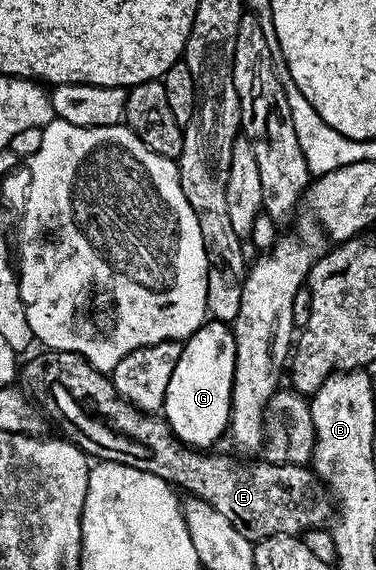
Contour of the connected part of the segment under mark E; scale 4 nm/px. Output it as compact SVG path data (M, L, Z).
M40 350L37 356L29 355L23 361L22 367L18 373L19 383L22 385L23 391L34 401L35 407L39 409L45 417L48 416L61 428L63 435L71 440L73 444L77 444L89 457L95 458L97 461L109 460L110 462L118 462L126 466L134 466L134 470L146 470L150 474L154 474L158 478L168 481L169 484L177 489L185 488L188 494L191 494L197 500L205 500L210 506L214 506L214 510L218 510L218 514L222 514L225 518L230 518L230 522L234 522L234 530L238 530L238 534L242 534L242 538L259 542L270 538L271 536L294 536L299 537L305 532L309 532L312 528L323 528L329 523L330 517L334 512L334 504L330 499L330 493L323 484L320 483L320 477L312 471L311 467L302 464L269 464L267 462L259 462L260 464L239 464L232 456L219 456L216 450L193 450L183 444L175 434L170 430L168 421L156 414L147 412L139 412L132 404L127 404L124 399L116 392L116 387L112 384L111 379L105 373L100 372L90 362L86 362L86 358L82 358L73 352L53 352L51 350Z

